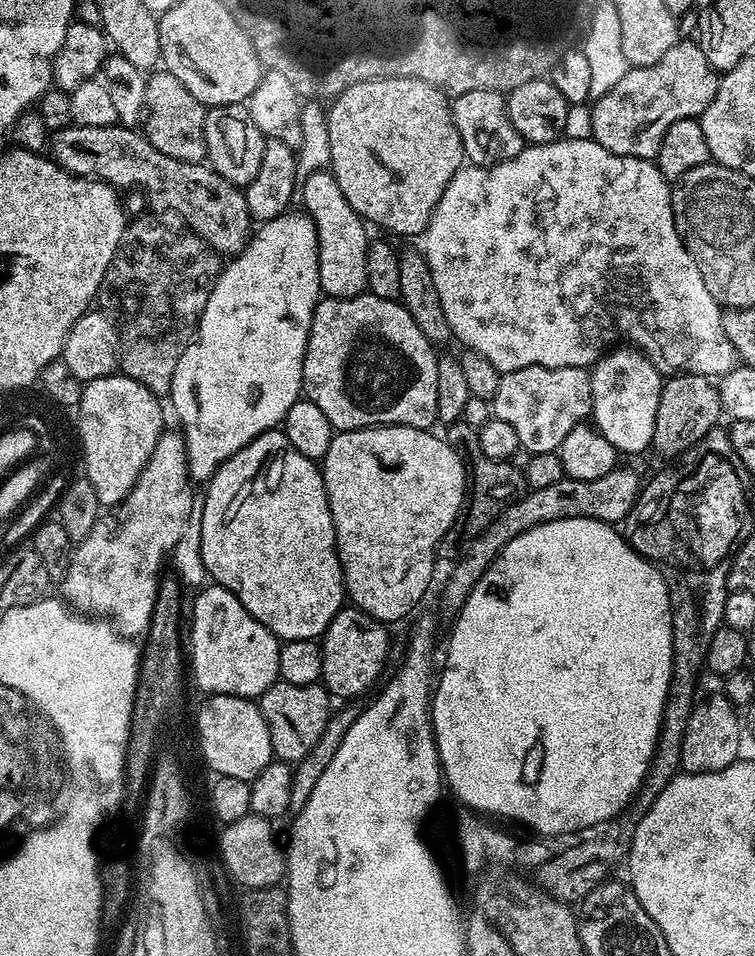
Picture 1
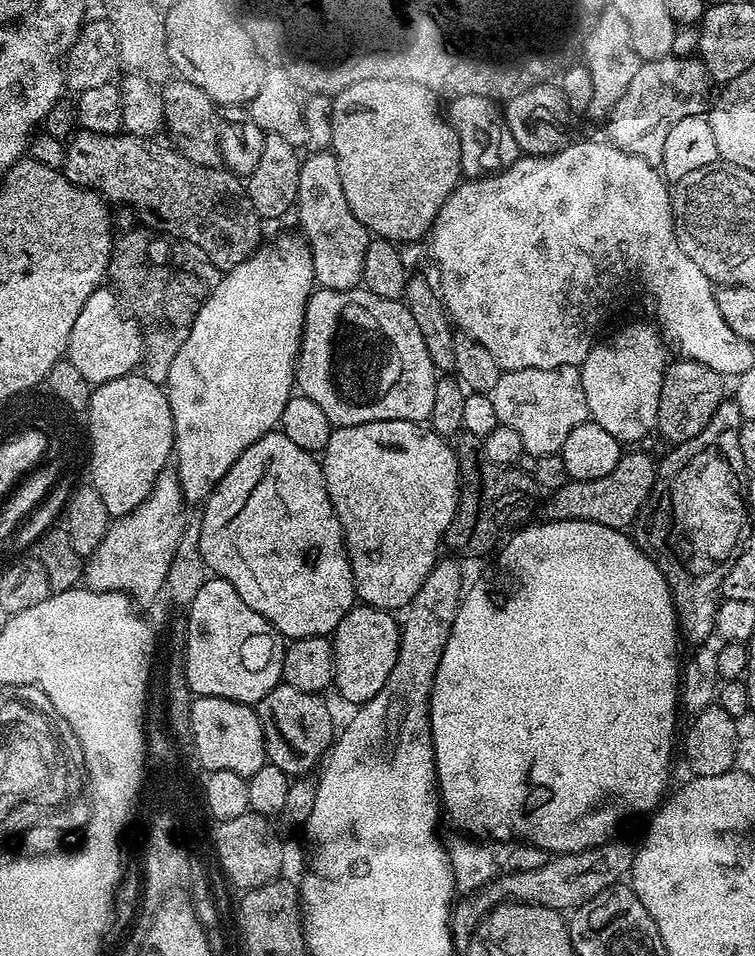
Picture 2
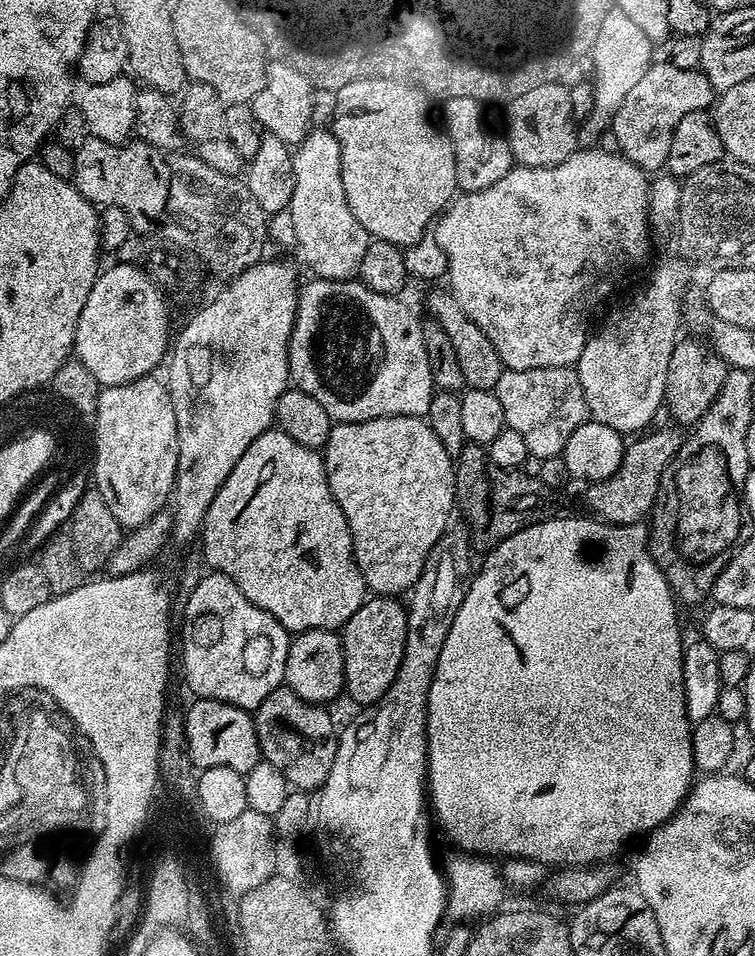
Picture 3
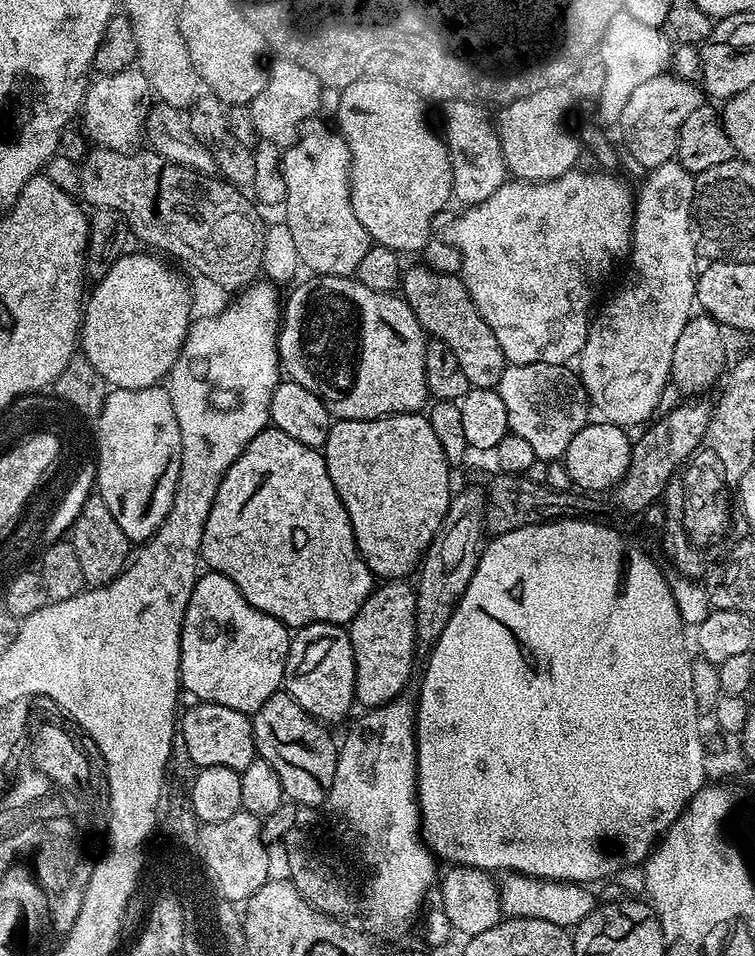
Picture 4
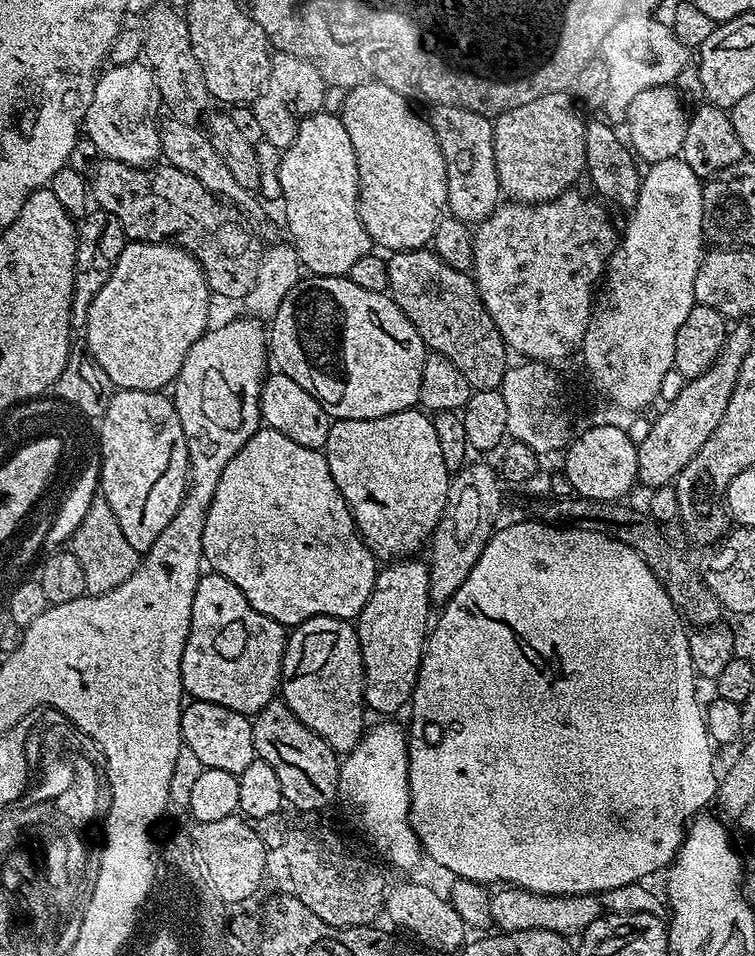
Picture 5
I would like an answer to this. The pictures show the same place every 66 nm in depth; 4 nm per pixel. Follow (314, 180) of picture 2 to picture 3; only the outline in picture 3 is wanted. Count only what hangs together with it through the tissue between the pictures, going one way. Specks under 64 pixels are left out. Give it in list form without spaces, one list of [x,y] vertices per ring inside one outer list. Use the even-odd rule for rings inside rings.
[[[313,130],[292,153],[294,194],[288,211],[294,218],[295,247],[311,275],[318,280],[351,280],[360,271],[369,234],[354,218],[342,190],[340,143],[330,130]]]

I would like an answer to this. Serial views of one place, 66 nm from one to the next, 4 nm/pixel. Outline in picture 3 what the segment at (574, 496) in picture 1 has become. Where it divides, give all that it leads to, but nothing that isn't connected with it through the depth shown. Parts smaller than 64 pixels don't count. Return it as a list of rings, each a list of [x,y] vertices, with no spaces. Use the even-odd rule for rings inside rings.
[[[676,426],[671,427],[660,428],[657,432],[648,430],[637,435],[633,439],[636,441],[633,444],[631,441],[625,447],[624,457],[618,470],[614,470],[610,478],[597,480],[587,485],[589,508],[587,511],[593,517],[609,524],[639,524],[651,513],[658,498],[662,474],[666,466],[670,466],[670,462],[678,454],[682,443],[681,429]]]

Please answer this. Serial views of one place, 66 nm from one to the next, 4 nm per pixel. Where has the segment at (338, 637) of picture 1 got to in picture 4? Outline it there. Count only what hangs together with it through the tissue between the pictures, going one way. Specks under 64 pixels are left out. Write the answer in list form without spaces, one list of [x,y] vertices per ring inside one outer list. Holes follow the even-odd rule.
[[[390,580],[373,587],[347,629],[350,646],[354,646],[355,703],[359,707],[361,704],[361,709],[371,710],[401,699],[403,692],[400,691],[407,686],[412,676],[412,663],[418,653],[416,594],[413,585],[404,580]]]

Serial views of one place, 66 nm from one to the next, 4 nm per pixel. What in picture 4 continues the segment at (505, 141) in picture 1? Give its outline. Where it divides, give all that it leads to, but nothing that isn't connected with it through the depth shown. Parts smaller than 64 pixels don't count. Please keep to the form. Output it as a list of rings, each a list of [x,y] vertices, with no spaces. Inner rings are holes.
[[[446,100],[443,101],[442,108],[444,108],[442,139],[448,145],[448,157],[452,167],[452,194],[455,203],[460,203],[460,206],[471,206],[478,202],[486,202],[486,198],[490,198],[490,194],[494,194],[494,190],[498,190],[498,186],[505,184],[510,176],[502,154],[497,125],[494,123],[493,117],[491,120],[484,113],[487,111],[479,104],[471,104],[461,100]]]

